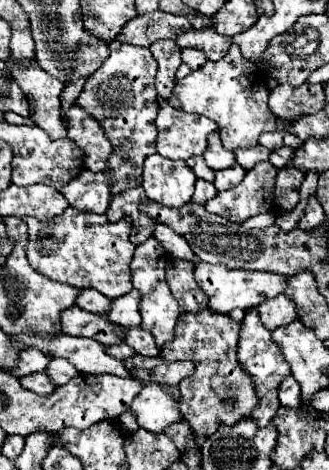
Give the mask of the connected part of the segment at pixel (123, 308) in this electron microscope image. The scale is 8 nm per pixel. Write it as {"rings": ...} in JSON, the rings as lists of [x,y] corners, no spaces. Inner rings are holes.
{"rings":[[[133,289],[127,295],[115,299],[115,305],[111,305],[111,313],[107,317],[111,317],[111,321],[119,321],[119,325],[139,327],[141,325],[139,301],[141,301],[141,293]]]}

